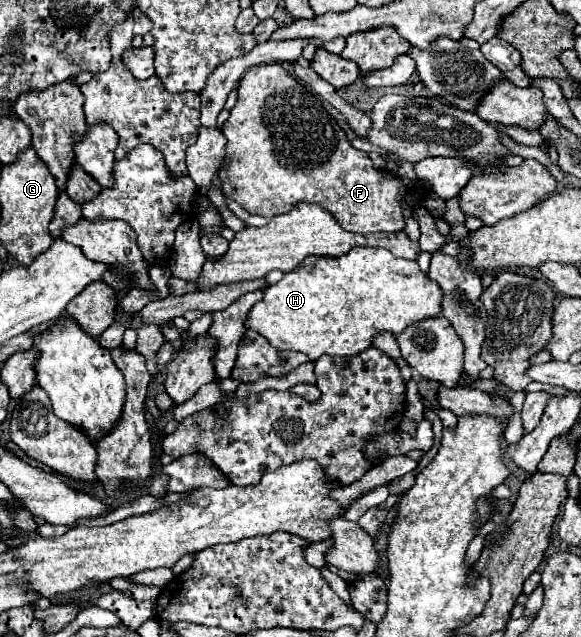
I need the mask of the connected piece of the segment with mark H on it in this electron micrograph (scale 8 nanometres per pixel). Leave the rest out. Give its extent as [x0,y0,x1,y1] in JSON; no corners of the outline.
[247,247,441,361]

